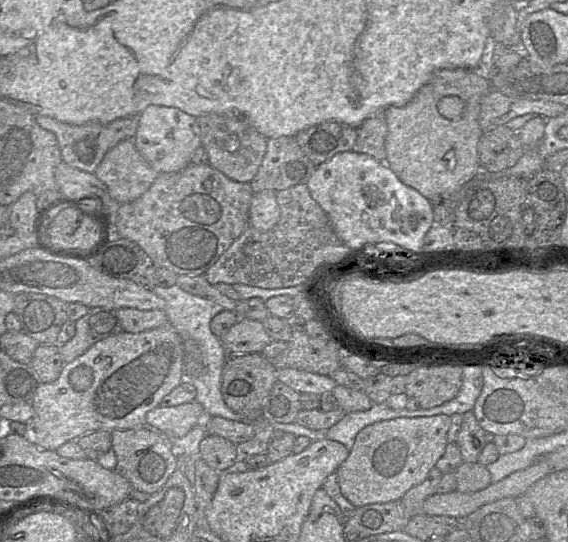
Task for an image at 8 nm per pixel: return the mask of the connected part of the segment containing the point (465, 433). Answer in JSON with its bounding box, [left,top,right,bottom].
[455,411,491,462]

